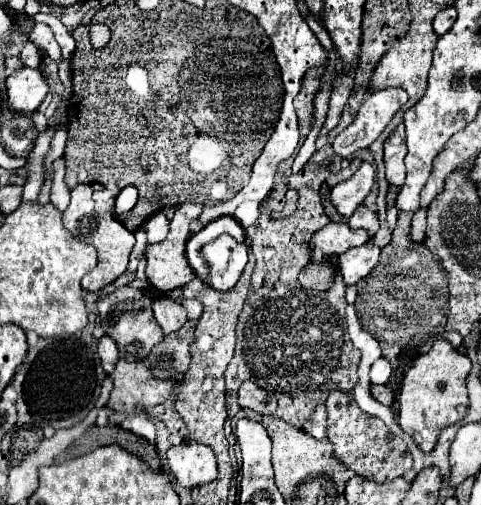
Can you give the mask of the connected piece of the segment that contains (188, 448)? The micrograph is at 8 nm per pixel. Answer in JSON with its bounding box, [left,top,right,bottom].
[166,442,218,488]

